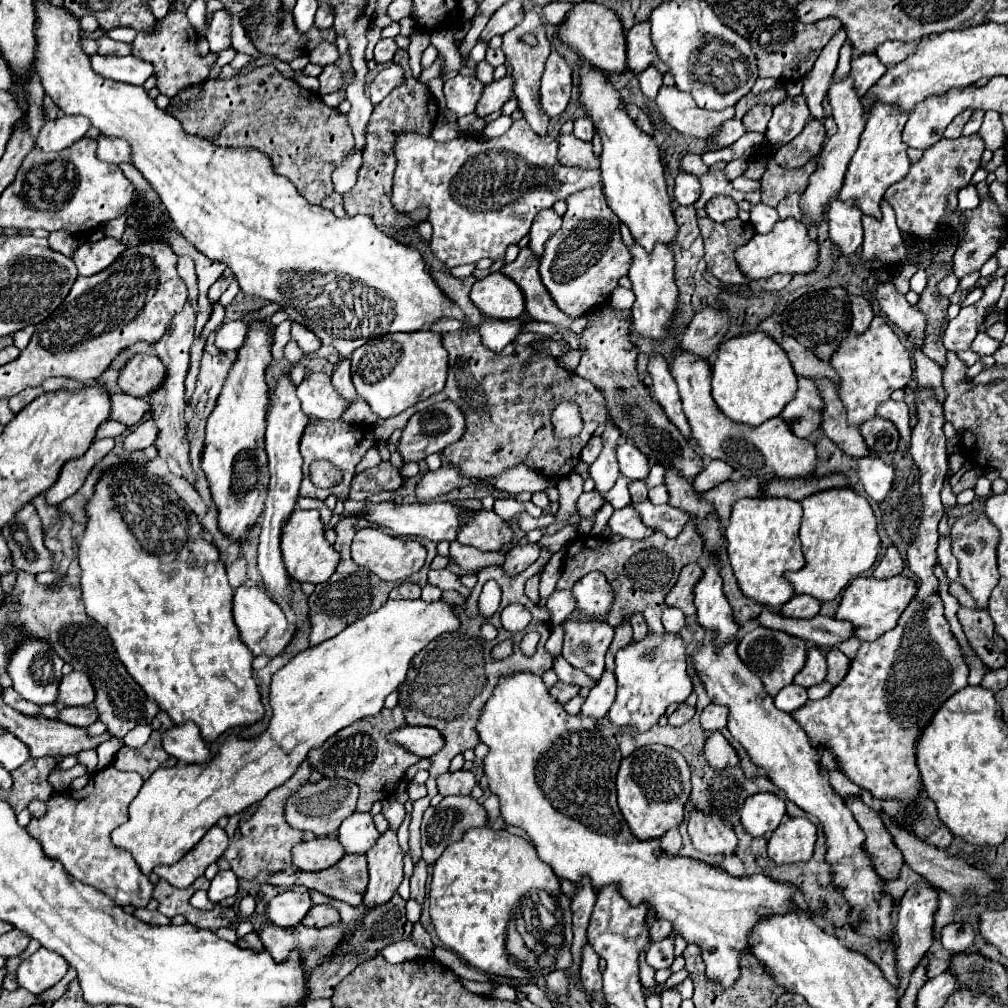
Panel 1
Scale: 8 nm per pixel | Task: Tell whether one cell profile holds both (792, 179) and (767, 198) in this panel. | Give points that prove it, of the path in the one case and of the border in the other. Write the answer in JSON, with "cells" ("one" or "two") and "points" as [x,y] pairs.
{"cells":"one","points":[[778,189]]}

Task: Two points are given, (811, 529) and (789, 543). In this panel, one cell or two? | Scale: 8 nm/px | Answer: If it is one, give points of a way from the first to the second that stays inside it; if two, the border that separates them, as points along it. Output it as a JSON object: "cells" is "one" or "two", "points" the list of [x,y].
{"cells":"two","points":[[796,595],[793,584],[786,580],[784,574],[787,571],[801,570],[806,565],[799,537],[803,514],[801,502]]}

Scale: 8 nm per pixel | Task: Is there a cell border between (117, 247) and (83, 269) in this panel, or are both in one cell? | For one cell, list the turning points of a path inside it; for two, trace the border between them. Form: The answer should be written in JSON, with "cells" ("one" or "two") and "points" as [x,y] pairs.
{"cells":"one","points":[[106,254],[101,263]]}

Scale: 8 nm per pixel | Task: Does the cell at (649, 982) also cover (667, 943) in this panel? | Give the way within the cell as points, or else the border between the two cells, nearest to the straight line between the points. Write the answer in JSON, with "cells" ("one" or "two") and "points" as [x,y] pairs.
{"cells":"two","points":[[645,951],[646,960],[648,961],[648,964],[652,966],[652,968],[654,968],[654,970],[657,973]]}

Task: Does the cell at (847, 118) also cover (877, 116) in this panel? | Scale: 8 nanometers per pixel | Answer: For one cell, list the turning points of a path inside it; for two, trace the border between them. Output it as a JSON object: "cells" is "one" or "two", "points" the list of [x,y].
{"cells":"two","points":[[837,197],[842,189],[848,164],[858,149],[859,139],[866,125],[866,110]]}

